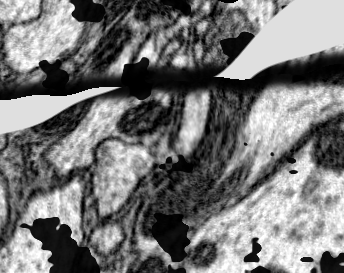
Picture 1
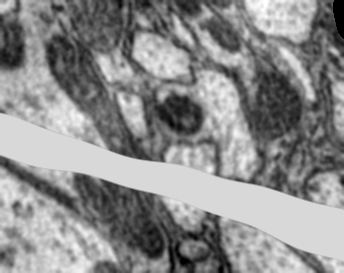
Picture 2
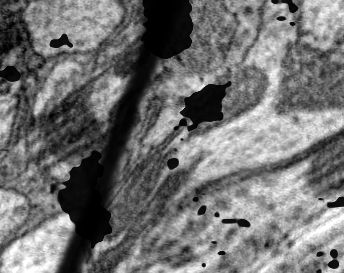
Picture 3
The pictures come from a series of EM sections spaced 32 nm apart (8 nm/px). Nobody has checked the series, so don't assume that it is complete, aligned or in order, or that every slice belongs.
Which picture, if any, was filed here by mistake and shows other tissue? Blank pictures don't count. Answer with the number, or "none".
none

